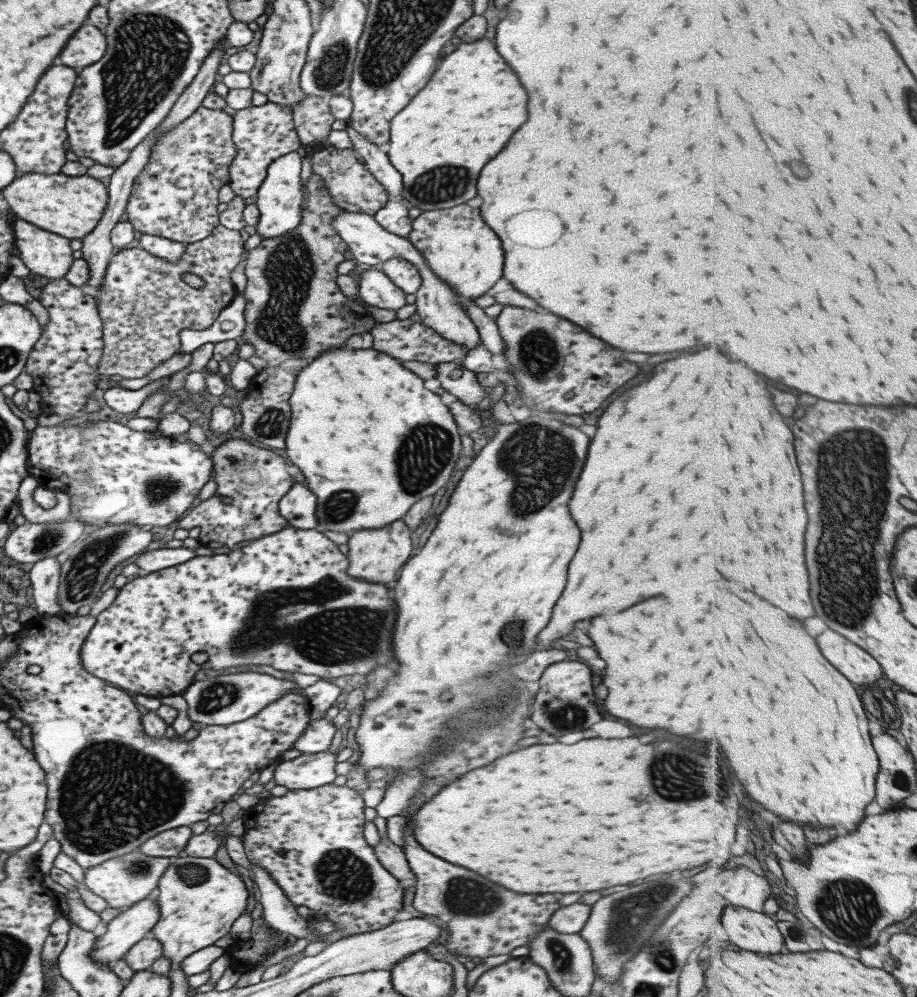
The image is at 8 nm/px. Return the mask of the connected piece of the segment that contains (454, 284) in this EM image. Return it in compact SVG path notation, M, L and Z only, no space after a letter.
M468 204L454 206L450 209L424 211L413 220L412 230L407 236L407 239L414 244L414 248L422 252L428 268L434 274L438 274L440 280L446 281L450 288L454 288L458 296L462 296L462 299L468 298L468 301L475 301L486 294L503 276L504 249L498 238L499 236L492 232L492 228L486 226L480 210Z

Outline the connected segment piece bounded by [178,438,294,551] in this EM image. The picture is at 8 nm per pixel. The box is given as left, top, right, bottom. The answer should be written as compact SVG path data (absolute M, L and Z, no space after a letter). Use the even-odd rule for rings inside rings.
M233 438L218 446L215 449L211 449L212 460L214 461L214 468L212 468L212 478L216 479L216 494L206 500L203 500L198 506L192 510L186 512L186 516L178 520L179 528L190 530L191 528L200 528L200 535L197 538L199 544L202 547L208 547L216 551L228 551L234 547L238 542L244 542L244 540L256 540L258 537L265 537L269 534L277 533L278 531L288 526L287 520L279 513L279 501L282 497L286 496L286 493L290 490L290 487L294 486L292 476L286 471L286 463L284 457L274 453L268 448L255 445L250 440L243 438ZM254 464L254 470L256 470L256 464L258 464L258 472L256 474L262 474L264 478L256 484L250 484L250 482L242 482L240 480L240 474L244 470L248 470L248 466ZM220 498L232 498L230 504L222 503Z

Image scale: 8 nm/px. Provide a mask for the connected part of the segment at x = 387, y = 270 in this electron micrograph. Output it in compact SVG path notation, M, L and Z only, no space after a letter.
M392 257L379 267L406 295L415 294L422 284L418 267L404 257Z

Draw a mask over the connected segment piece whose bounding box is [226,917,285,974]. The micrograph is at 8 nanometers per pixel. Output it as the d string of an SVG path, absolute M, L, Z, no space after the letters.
M264 917L253 920L252 935L245 941L238 940L226 952L231 958L231 968L240 974L248 974L266 962L272 955L274 946L280 947L285 941L285 934L272 928Z

